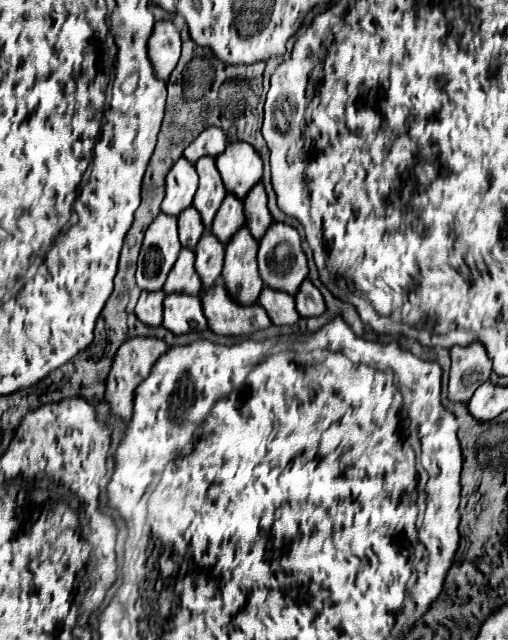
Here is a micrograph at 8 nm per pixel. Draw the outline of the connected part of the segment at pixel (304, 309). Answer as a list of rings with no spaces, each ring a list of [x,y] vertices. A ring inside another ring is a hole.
[[[304,280],[304,284],[300,286],[300,292],[294,298],[296,298],[296,310],[304,318],[322,316],[326,312],[324,298],[322,298],[322,294],[318,292],[318,288],[310,280]]]

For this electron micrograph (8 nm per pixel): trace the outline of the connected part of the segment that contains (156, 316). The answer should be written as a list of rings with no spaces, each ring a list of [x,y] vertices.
[[[142,292],[140,300],[136,304],[136,318],[150,328],[156,328],[162,324],[162,302],[164,302],[164,292]]]

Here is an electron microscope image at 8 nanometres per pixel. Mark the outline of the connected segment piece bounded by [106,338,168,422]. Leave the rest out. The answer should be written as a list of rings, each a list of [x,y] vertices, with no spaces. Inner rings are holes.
[[[130,338],[128,342],[124,342],[120,346],[120,350],[114,358],[112,370],[108,374],[108,380],[106,380],[106,402],[110,404],[110,410],[114,412],[114,416],[118,416],[126,422],[132,418],[134,392],[140,386],[140,382],[146,380],[148,374],[152,372],[156,358],[160,358],[166,350],[168,350],[168,344],[164,340],[156,340],[156,338]]]

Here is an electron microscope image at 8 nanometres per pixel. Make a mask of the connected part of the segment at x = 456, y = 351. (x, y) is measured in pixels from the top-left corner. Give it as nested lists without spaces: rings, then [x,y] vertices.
[[[480,342],[470,346],[454,346],[450,350],[452,366],[448,378],[448,400],[468,402],[476,388],[484,384],[492,374],[492,362]]]

